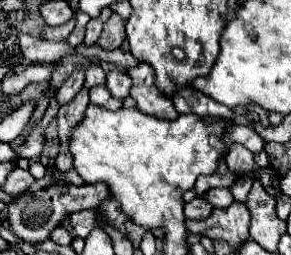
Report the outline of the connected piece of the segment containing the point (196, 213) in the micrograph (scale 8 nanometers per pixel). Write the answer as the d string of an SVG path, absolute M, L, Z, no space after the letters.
M195 197L193 201L185 203L185 217L187 219L205 219L205 217L209 217L213 213L213 209L215 207L207 199Z

